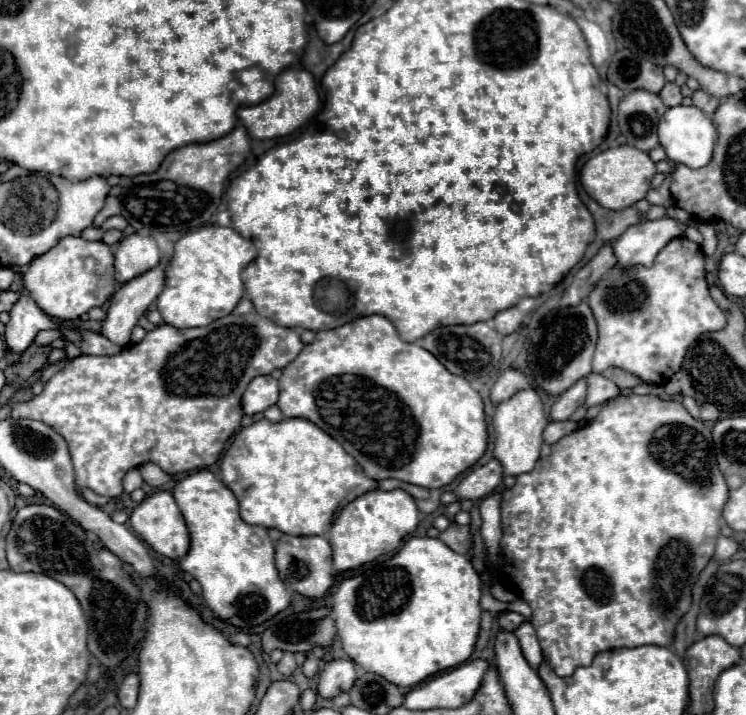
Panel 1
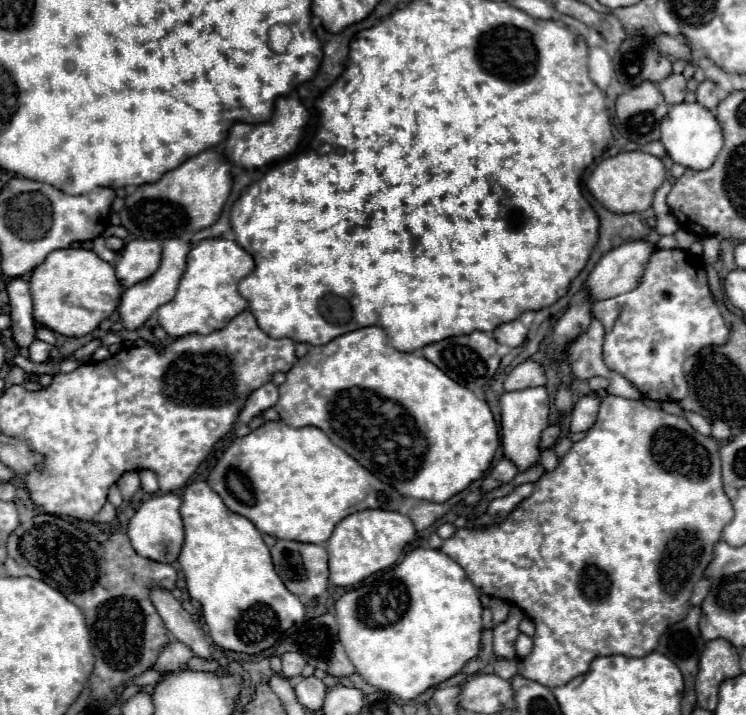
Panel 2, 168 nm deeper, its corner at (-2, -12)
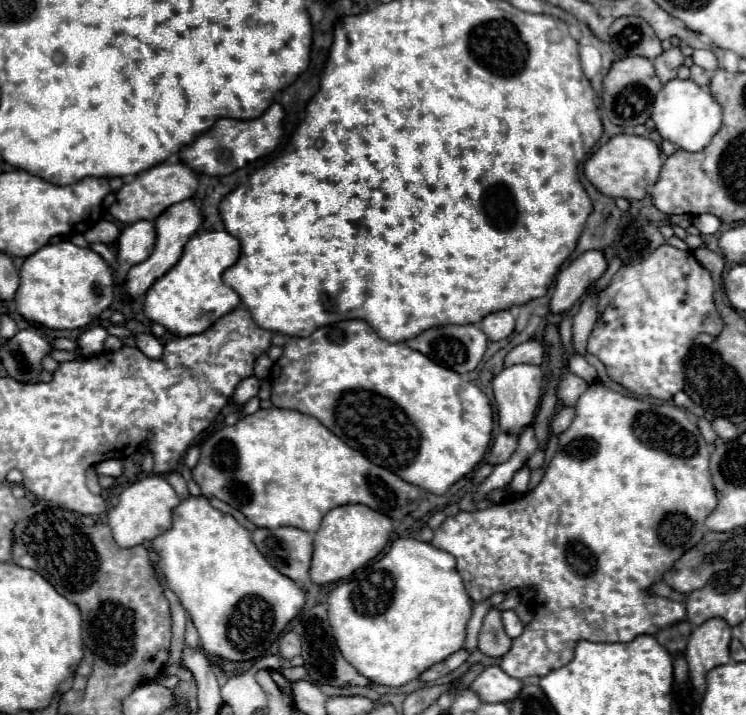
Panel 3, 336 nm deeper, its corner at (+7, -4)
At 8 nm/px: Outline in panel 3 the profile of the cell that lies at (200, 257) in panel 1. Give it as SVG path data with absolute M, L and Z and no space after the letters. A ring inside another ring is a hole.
M201 230L185 244L181 260L145 294L145 316L151 322L165 326L169 332L177 336L191 336L207 330L225 314L233 312L239 306L239 296L235 290L223 284L221 274L235 264L241 254L239 240L229 232L215 232L215 230Z

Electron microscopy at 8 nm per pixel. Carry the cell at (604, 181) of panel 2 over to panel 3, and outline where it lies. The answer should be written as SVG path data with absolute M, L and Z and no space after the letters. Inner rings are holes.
M617 134L589 156L589 160L583 166L583 172L591 180L591 184L605 196L641 200L649 192L649 188L655 184L661 166L663 166L661 150L651 138Z

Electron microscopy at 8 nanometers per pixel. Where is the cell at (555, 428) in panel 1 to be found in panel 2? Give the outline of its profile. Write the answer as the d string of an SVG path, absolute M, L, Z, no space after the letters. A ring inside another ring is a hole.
M546 448L546 450L542 452L542 456L540 456L540 464L542 464L546 470L554 470L556 464L558 464L556 452L554 452L552 448Z

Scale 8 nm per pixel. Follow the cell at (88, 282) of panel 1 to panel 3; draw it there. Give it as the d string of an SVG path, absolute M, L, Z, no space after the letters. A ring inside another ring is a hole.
M69 240L47 244L27 256L19 270L19 288L15 292L17 312L35 324L53 330L85 328L113 302L113 270L91 248L79 248Z

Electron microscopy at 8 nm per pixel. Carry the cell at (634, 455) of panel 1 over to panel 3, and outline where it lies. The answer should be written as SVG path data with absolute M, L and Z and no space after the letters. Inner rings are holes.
M599 382L591 384L583 396L579 396L575 404L575 418L571 426L559 434L559 448L555 456L551 458L541 482L527 492L521 498L515 498L505 504L495 504L483 510L475 512L459 512L457 516L447 518L437 530L431 540L431 544L439 550L445 550L455 556L457 560L457 572L461 574L467 594L473 598L473 602L481 602L489 598L495 592L505 592L511 588L521 588L521 586L533 586L535 588L535 618L531 624L525 626L523 634L519 638L513 638L511 650L503 656L501 668L513 678L527 678L527 676L545 676L547 672L561 668L571 662L575 644L579 640L591 640L591 642L629 642L639 634L655 634L659 628L667 628L679 620L685 618L685 606L681 602L673 602L669 598L657 598L649 596L647 588L661 580L661 576L673 566L675 560L683 552L687 552L691 546L695 546L703 532L701 526L705 518L715 510L717 506L717 496L715 488L711 484L711 474L709 474L709 446L703 440L697 422L681 408L673 404L653 404L649 400L639 400L639 398L629 398L623 396Z

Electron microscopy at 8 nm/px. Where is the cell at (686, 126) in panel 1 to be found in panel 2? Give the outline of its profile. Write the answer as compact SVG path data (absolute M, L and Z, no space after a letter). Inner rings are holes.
M682 102L682 104L670 106L668 114L662 120L660 130L662 130L662 144L668 152L668 156L672 158L672 162L682 164L692 170L710 168L722 148L722 130L720 130L720 124L718 124L714 112L706 110L698 102L694 102L694 104Z

